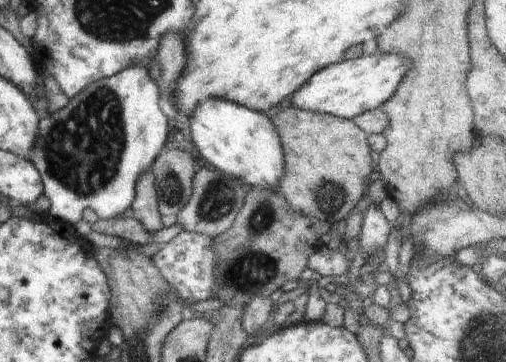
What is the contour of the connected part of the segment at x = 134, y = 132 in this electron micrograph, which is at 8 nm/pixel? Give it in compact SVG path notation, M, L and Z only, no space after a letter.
M131 65L111 77L94 81L70 98L63 109L45 112L39 121L35 149L28 160L41 175L44 194L51 201L50 214L70 224L83 217L84 209L91 209L99 219L113 219L124 212L130 214L137 179L152 167L159 151L164 149L169 135L167 119L159 105L157 80L150 77L145 65Z

